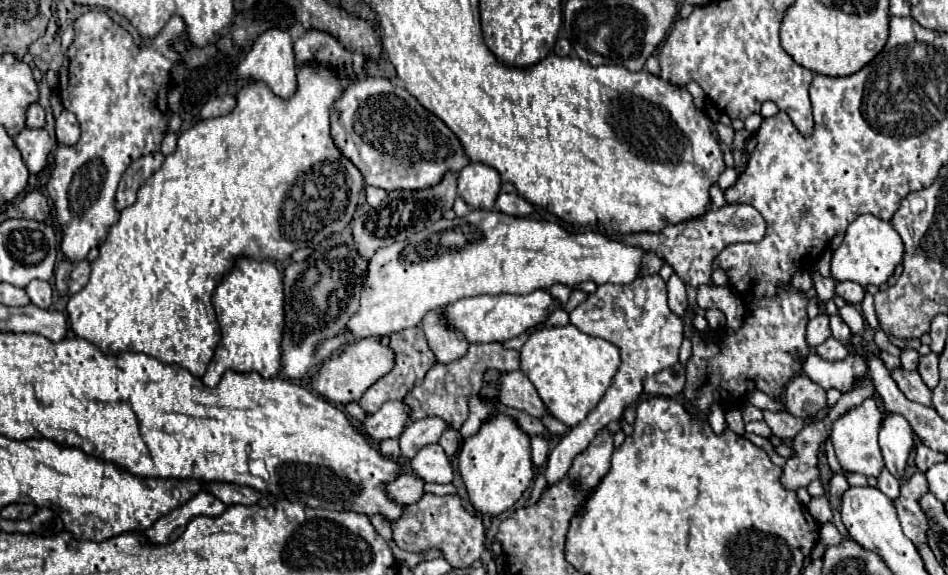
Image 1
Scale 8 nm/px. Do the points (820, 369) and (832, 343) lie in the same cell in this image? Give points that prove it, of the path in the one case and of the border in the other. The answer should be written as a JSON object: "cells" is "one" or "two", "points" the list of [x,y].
{"cells":"two","points":[[815,351],[816,354],[820,355],[820,358],[827,359],[830,362],[844,360],[849,353]]}

